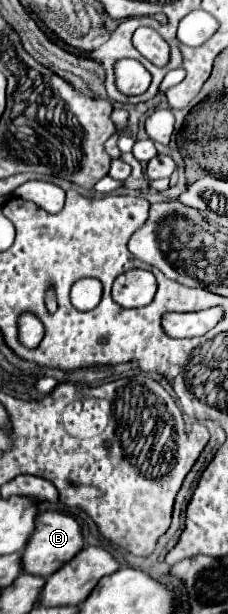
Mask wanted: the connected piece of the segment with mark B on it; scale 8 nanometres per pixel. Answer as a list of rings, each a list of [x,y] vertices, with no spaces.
[[[44,511],[42,515],[36,517],[36,529],[28,539],[28,545],[24,547],[22,569],[24,573],[34,573],[36,577],[48,577],[50,573],[58,571],[66,561],[70,561],[82,547],[84,543],[82,543],[80,525],[76,523],[74,517],[58,511]]]

